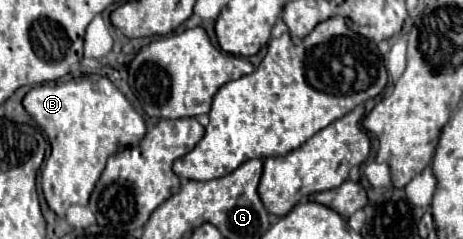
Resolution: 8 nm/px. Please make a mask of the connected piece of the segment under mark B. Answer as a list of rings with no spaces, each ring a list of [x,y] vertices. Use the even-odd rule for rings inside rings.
[[[99,74],[83,75],[67,82],[49,82],[32,87],[24,97],[24,109],[44,129],[51,147],[50,156],[41,171],[41,186],[48,207],[58,217],[64,217],[70,205],[88,205],[90,193],[106,167],[108,155],[116,153],[120,147],[138,145],[146,133],[142,115],[134,111],[130,101],[116,89],[114,83],[110,83],[108,77]]]

